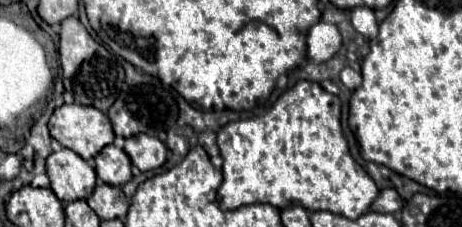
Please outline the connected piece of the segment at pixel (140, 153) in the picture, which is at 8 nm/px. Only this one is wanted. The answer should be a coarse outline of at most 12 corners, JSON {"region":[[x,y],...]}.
{"region":[[139,133],[123,149],[141,171],[161,167],[165,143]]}

